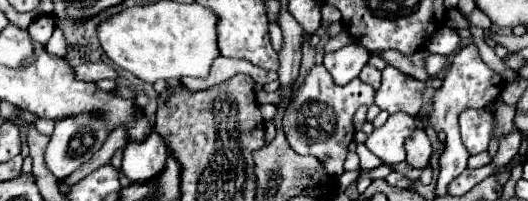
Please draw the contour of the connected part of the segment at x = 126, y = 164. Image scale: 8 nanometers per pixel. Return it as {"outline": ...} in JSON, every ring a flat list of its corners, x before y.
{"outline":[[150,131,142,141,130,141,124,147,120,169,130,181,140,183,142,179,150,179,150,175,162,171,164,163,166,163,166,143,156,131]]}

